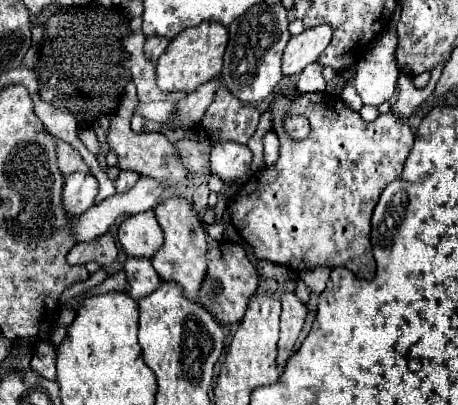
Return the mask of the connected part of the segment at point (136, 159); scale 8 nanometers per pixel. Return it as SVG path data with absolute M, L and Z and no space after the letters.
M130 81L124 89L124 95L114 116L110 119L110 127L106 134L106 142L110 152L118 156L118 166L122 170L136 170L144 176L156 176L156 180L168 180L172 188L184 188L188 184L188 176L176 168L176 160L172 160L172 142L162 134L134 134L130 128L132 106L136 106L138 98L136 86Z

